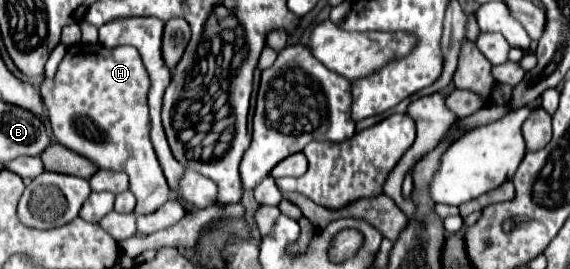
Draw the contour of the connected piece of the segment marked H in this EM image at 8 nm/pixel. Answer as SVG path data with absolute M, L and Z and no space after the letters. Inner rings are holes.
M99 43L71 45L55 79L45 79L41 85L55 139L67 149L93 159L99 169L125 171L129 175L129 189L137 197L137 215L155 213L169 201L169 187L149 141L147 89L149 75L137 49L101 49Z

